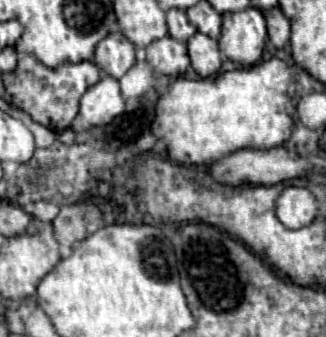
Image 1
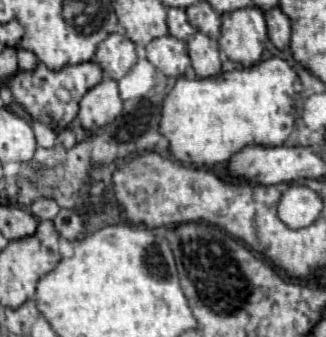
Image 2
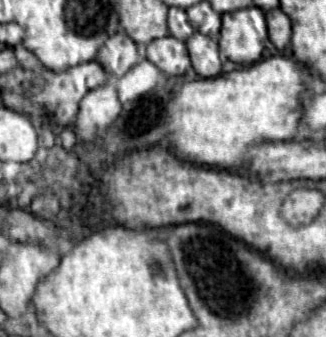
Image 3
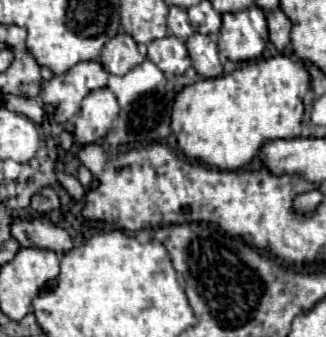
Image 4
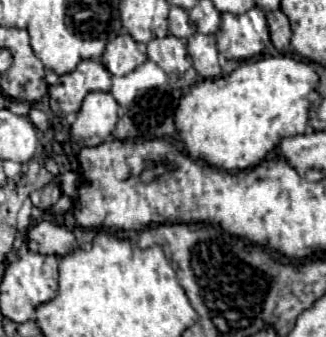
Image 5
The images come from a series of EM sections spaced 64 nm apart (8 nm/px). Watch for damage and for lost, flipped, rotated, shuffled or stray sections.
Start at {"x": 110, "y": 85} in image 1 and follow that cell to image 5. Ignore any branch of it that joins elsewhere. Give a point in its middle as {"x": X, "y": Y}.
{"x": 96, "y": 121}

